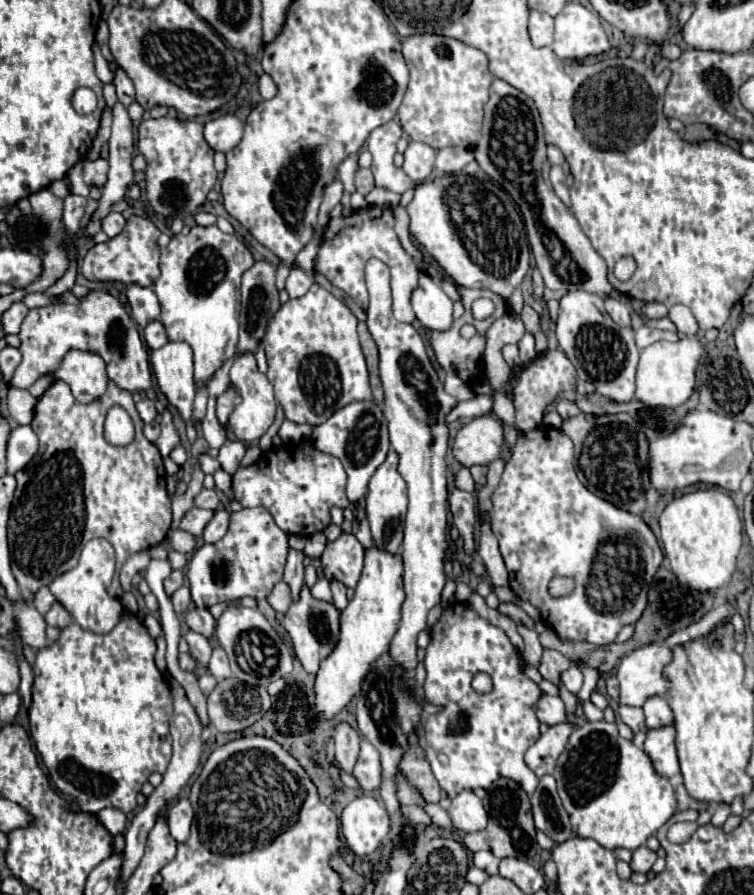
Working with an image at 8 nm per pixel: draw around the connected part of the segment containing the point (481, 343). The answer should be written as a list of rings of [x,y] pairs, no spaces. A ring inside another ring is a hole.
[[[458,286],[458,294],[462,298],[462,304],[464,304],[464,314],[462,318],[454,320],[454,324],[450,326],[450,330],[430,330],[430,346],[434,350],[434,356],[436,356],[436,362],[442,366],[444,372],[454,372],[464,384],[474,384],[476,380],[482,380],[484,378],[484,368],[482,368],[482,354],[484,354],[484,348],[486,348],[486,330],[492,326],[492,322],[504,314],[508,314],[508,306],[506,306],[506,300],[502,300],[502,296],[494,294],[492,290],[470,290],[470,288],[464,288],[464,286]],[[482,296],[488,296],[494,304],[496,304],[496,312],[486,318],[486,320],[480,320],[476,322],[470,314],[470,304],[476,300],[476,298],[482,298]],[[464,324],[472,324],[476,328],[476,334],[472,338],[462,338],[460,334],[460,328]]]

